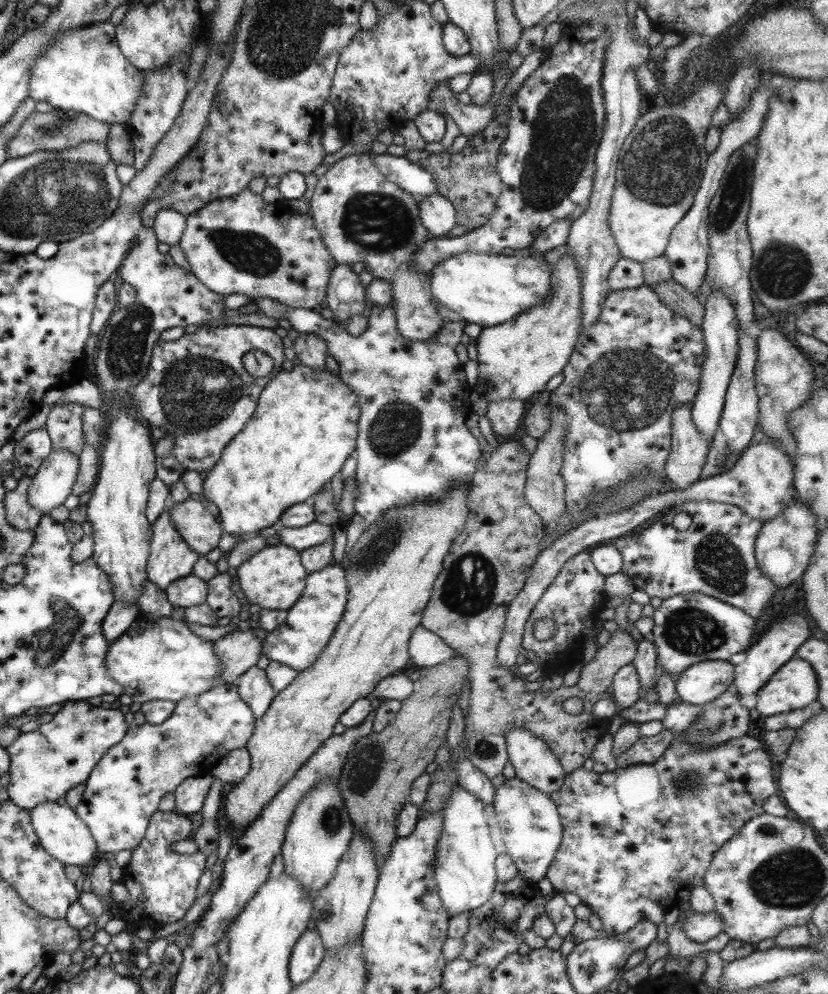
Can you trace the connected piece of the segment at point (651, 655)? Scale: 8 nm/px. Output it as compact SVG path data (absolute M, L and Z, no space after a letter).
M641 636L635 644L635 656L631 660L635 667L638 681L647 688L647 693L643 695L643 700L648 702L657 702L657 691L655 691L653 676L655 676L655 666L657 666L657 657L655 657L655 647L648 636Z

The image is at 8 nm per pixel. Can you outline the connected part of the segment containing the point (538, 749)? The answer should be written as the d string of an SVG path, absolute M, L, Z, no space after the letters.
M513 728L504 740L515 777L546 795L563 784L566 775L563 767L539 738L521 728Z

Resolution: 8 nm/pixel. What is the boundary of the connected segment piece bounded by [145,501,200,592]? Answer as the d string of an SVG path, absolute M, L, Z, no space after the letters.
M167 501L163 512L150 525L150 552L145 567L147 580L163 592L169 583L191 575L193 563L200 557L187 547L175 531L167 513L171 506L173 503Z

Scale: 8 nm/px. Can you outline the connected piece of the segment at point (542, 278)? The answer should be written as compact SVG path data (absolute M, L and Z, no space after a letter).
M527 247L517 249L513 256L477 252L461 252L456 256L449 256L430 271L431 294L439 305L459 314L467 323L479 324L481 327L500 325L547 297L547 291L553 287L553 266L545 262L543 255L544 253L531 252Z

